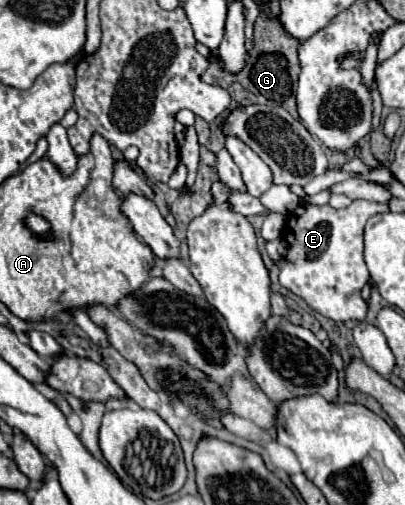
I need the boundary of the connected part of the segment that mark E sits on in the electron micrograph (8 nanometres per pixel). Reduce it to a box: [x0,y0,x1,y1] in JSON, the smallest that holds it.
[279,201,389,321]

